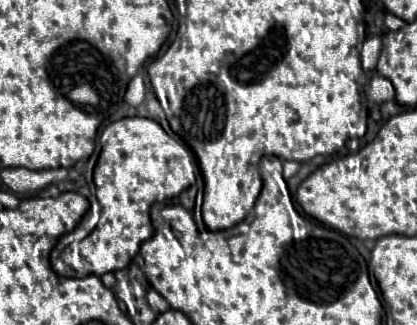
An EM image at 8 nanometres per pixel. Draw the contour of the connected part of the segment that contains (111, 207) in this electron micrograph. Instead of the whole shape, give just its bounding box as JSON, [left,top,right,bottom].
[50,116,196,276]

